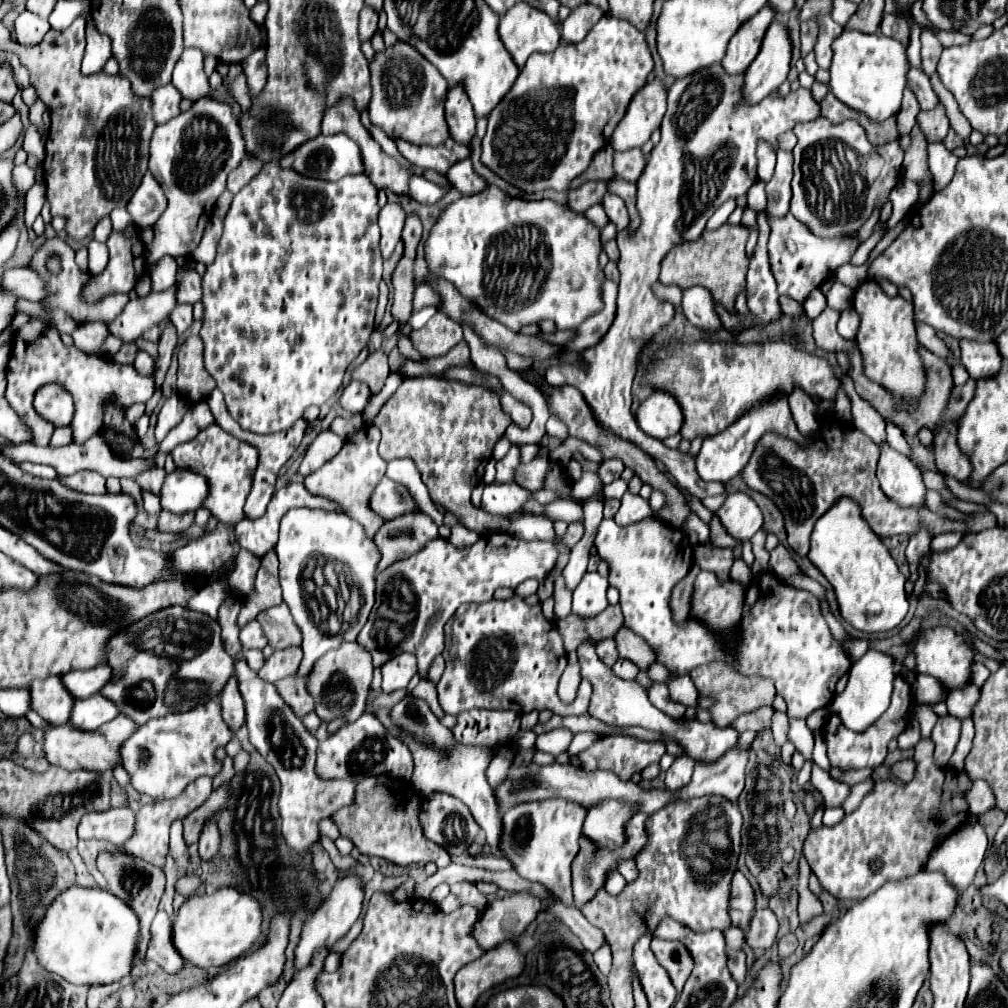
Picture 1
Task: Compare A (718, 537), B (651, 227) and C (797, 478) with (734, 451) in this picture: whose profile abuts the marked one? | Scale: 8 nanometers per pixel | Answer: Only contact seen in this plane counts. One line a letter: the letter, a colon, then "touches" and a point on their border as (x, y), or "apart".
A: apart
B: touches (700, 477)
C: touches (778, 437)

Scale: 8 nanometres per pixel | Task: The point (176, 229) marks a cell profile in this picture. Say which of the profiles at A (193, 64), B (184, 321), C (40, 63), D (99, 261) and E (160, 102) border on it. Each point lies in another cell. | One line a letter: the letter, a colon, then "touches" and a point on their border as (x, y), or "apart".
A: touches (202, 98)
B: apart
C: touches (149, 147)
D: apart
E: touches (168, 120)

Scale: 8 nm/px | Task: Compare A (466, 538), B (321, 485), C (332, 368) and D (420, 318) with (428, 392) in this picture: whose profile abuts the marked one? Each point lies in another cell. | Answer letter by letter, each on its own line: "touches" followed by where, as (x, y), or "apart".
A: touches (470, 529)
B: touches (379, 443)
C: apart
D: apart

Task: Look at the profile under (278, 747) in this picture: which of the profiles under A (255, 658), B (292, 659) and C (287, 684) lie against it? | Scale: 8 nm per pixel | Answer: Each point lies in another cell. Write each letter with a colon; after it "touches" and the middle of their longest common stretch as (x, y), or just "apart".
A: touches (249, 665)
B: touches (264, 679)
C: touches (286, 704)

